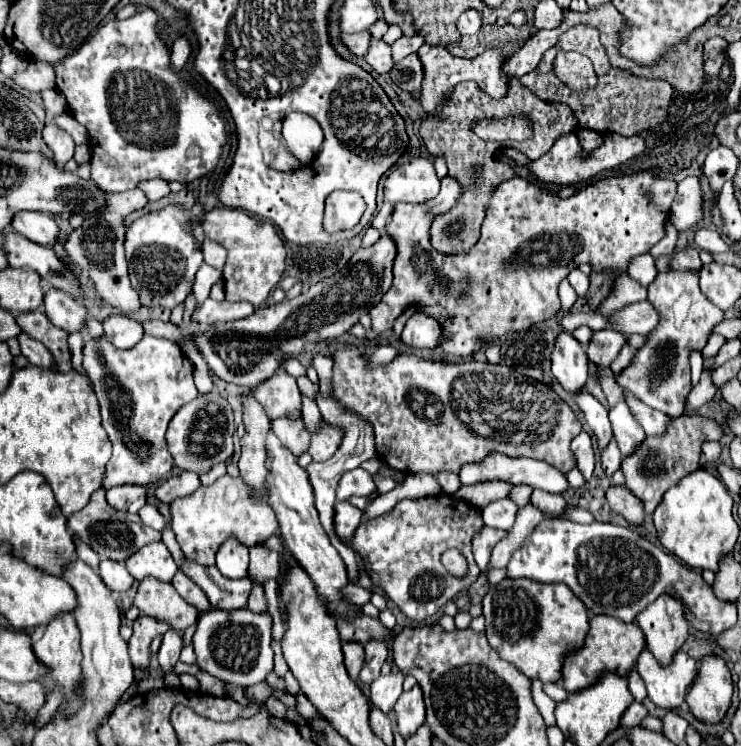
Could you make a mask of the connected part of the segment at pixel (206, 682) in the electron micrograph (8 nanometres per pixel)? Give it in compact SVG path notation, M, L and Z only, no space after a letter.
M177 663L175 671L181 675L181 673L189 673L189 675L195 675L197 681L201 683L203 687L203 693L209 693L209 695L215 695L215 697L227 697L229 695L229 689L227 685L223 685L219 679L213 679L211 675L205 677L205 671L201 671L197 665L185 665L185 663Z

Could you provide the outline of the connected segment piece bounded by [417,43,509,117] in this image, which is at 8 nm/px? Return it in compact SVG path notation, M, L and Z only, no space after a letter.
M423 43L421 49L417 51L417 55L419 55L419 59L423 63L423 71L425 71L425 79L423 79L423 87L421 87L421 105L429 117L437 117L439 107L443 107L445 101L449 101L451 93L455 91L455 85L465 79L477 79L477 85L483 87L483 91L493 99L503 99L507 95L509 83L501 75L501 65L503 65L503 57L505 57L505 53L501 49L489 49L481 55L477 55L477 59L461 59L461 57L451 55L443 47L433 47L433 45Z

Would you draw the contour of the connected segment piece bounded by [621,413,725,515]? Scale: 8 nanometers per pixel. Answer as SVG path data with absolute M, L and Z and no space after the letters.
M683 413L679 417L675 417L667 429L667 435L663 437L647 437L645 443L637 449L637 455L629 455L629 459L623 459L621 463L621 471L625 473L625 481L627 487L631 489L631 493L641 499L645 513L651 515L655 511L655 507L659 505L663 493L677 485L681 477L685 477L691 471L699 469L699 457L701 457L701 445L705 441L719 441L723 437L723 427L721 423L717 423L711 417L703 417L703 415L691 415L691 413Z

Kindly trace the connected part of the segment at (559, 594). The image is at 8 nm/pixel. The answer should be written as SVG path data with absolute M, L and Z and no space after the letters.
M503 579L493 585L483 597L483 617L485 617L485 635L489 645L501 655L501 659L513 663L529 679L539 677L543 683L561 681L561 655L583 645L583 639L589 631L589 613L587 607L569 591L565 585L555 583L537 583L531 579Z

